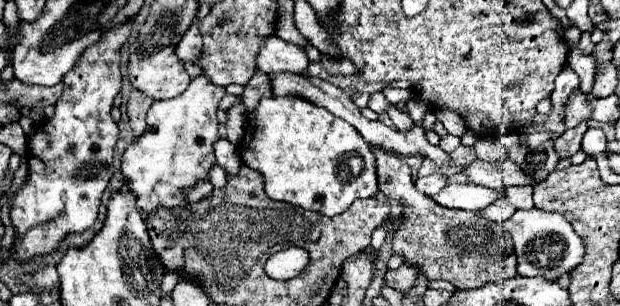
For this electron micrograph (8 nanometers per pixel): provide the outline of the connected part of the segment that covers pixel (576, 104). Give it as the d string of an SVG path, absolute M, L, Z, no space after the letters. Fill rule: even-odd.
M586 95L572 99L570 113L568 113L568 119L566 119L566 127L576 127L578 123L590 119L590 113L592 113L592 106L589 105Z

